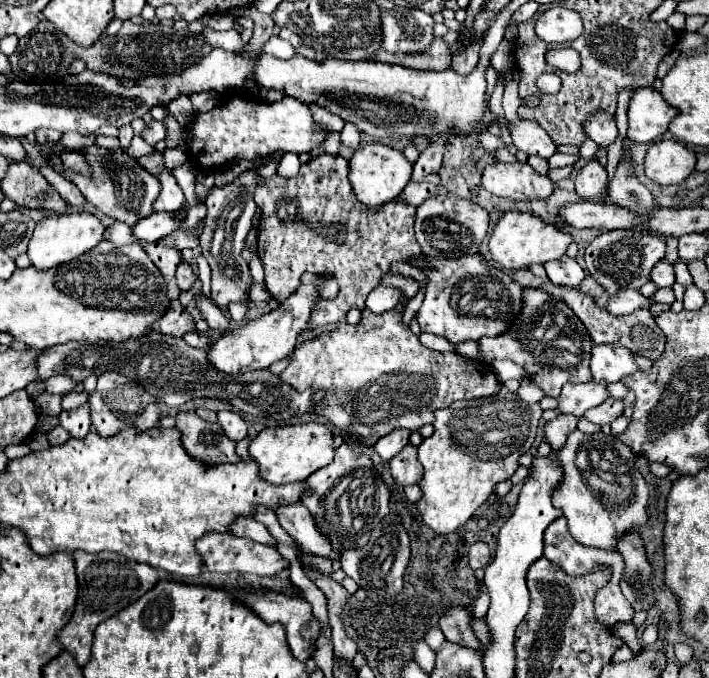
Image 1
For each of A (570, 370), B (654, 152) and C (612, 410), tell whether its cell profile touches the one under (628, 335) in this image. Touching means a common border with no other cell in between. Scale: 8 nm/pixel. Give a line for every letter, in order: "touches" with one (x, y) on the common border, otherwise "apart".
A: touches (577, 318)
B: apart
C: apart

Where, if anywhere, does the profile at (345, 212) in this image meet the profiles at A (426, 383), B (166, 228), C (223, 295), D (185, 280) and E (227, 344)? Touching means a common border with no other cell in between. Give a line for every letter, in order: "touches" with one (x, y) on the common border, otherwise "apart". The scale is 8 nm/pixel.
A: touches (382, 276)
B: apart
C: touches (253, 194)
D: apart
E: touches (310, 312)

